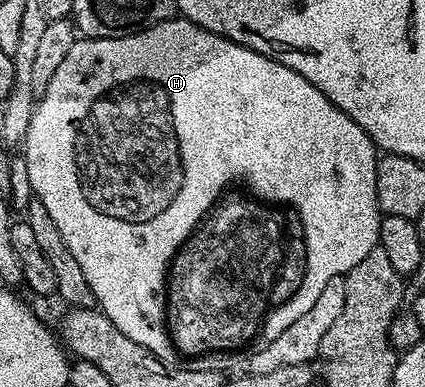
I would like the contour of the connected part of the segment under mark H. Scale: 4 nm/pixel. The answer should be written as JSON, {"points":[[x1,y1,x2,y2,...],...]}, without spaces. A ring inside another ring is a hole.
{"points":[[173,17,148,27,137,35,117,39,77,38,74,49,66,53,66,61,58,65,58,73,50,77,46,89,39,96,36,112,30,117,30,129,24,138,22,152,26,165,29,166,33,196,40,199,42,205,46,205,46,213,50,213,54,225,58,225,58,233,62,233,62,241,70,245,70,253,74,253,78,265,82,265,86,281,96,298,96,307,116,326,118,333,126,333,130,341,138,341,142,349,150,349,150,353,154,353,163,363,169,365,175,364,178,359,178,352,166,330,166,280,170,264,176,258,176,252,187,243,188,236,200,226,205,216,225,194,224,186,227,183,241,179,242,182,248,183,247,190,253,196,272,205,289,203,304,226,304,247,308,250,308,264,304,267,304,276,301,277,296,292,285,303,280,303,277,307,275,304,265,314,258,336,260,347,270,345,274,337,280,336,289,325,294,325,294,321,299,321,318,302,318,296,330,281,347,275,348,271,354,269,354,265,358,265,358,261,362,261,362,257,366,257,366,253,373,251,380,242,382,212,376,200,378,148,371,137,346,113,342,113,342,109,332,104,317,87,310,85,310,81,302,77,302,73,294,73,294,69,254,49,238,45,218,33,210,33,183,17]]}

